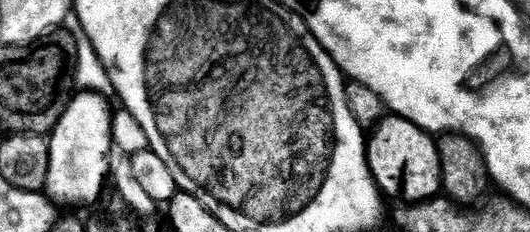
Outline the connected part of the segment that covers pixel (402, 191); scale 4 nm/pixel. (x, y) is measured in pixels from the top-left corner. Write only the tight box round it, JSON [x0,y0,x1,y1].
[367,116,443,203]

